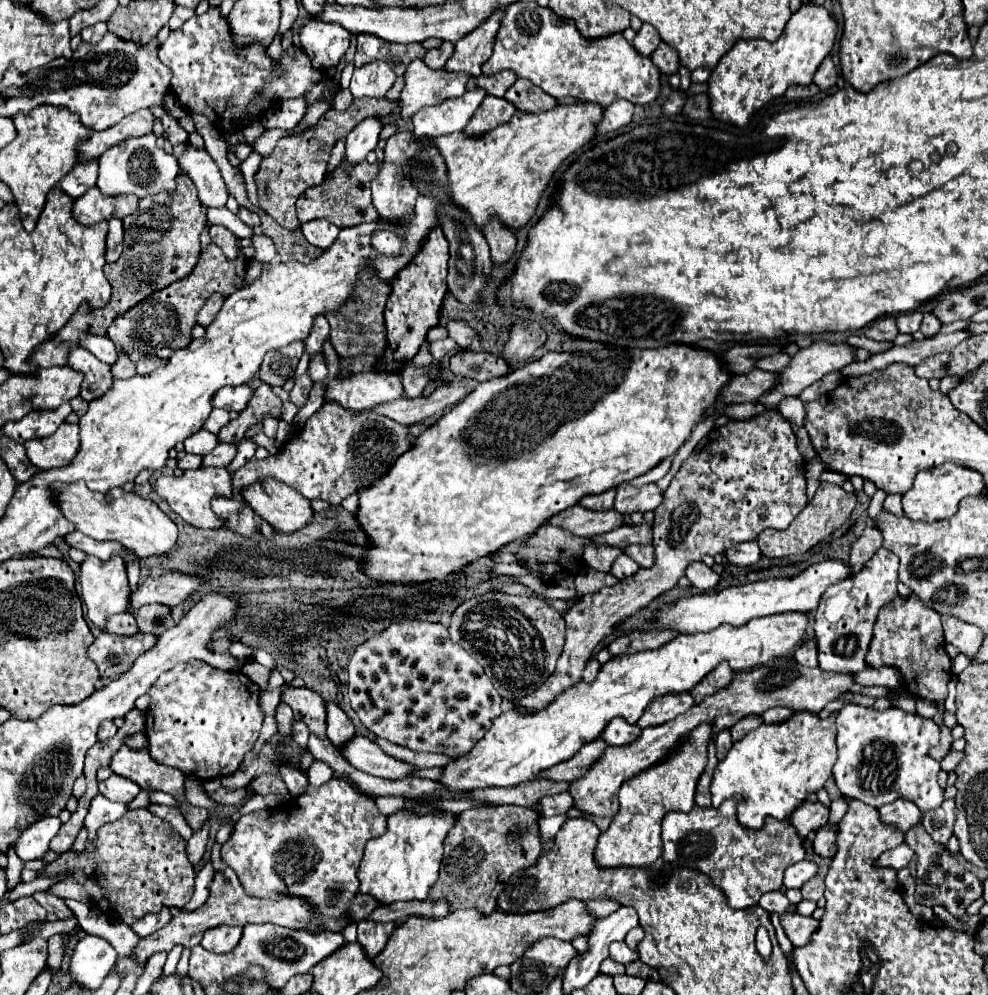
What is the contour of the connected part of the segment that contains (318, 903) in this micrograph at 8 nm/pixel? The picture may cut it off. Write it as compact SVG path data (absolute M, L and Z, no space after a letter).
M332 776L320 788L308 786L298 800L272 810L258 810L242 816L232 836L222 844L222 858L236 872L240 884L249 896L256 898L275 898L287 894L302 898L312 906L314 916L306 924L306 932L342 932L352 918L348 916L348 906L358 892L356 870L364 856L364 846L368 840L378 838L386 832L386 816L380 814L372 796L360 792L350 780Z

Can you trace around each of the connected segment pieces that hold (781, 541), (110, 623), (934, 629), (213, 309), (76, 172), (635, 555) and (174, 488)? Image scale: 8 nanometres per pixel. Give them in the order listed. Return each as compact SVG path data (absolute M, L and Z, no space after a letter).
M822 482L816 490L812 502L796 516L796 520L792 522L792 526L788 526L788 530L778 530L778 532L776 530L764 530L758 536L758 546L760 546L762 556L766 556L766 558L788 558L788 556L808 552L810 548L814 548L822 540L826 540L834 530L838 530L850 518L854 506L856 506L856 494L844 492L842 486Z
M120 612L120 614L108 616L102 630L112 632L112 634L118 634L118 636L132 636L134 632L138 632L136 630L136 622L134 622L134 616L130 612Z
M914 592L908 598L896 596L890 604L886 604L876 618L874 634L868 646L866 654L866 666L868 668L880 668L880 666L894 666L902 676L902 688L918 698L924 698L932 704L940 704L946 700L948 694L948 680L952 678L952 660L948 658L944 650L944 634L940 630L940 614L926 606Z
M214 294L204 306L202 306L202 310L198 312L198 316L196 316L196 324L200 324L200 326L208 326L214 318L216 318L216 314L218 314L218 310L222 308L222 302L224 302L226 298L222 296L222 294Z
M88 162L88 166L74 166L58 182L58 186L60 186L60 190L64 194L68 194L72 200L76 200L82 194L86 194L86 190L96 186L96 178L98 178L98 164L96 162Z
M634 544L634 546L624 548L624 552L626 552L632 560L636 560L642 568L650 568L650 566L656 562L652 544Z
M198 468L198 470L188 470L184 476L160 476L156 480L156 492L162 496L170 508L182 516L184 522L196 526L196 528L222 528L224 520L212 512L210 500L212 496L232 496L232 482L230 482L230 472L226 468Z

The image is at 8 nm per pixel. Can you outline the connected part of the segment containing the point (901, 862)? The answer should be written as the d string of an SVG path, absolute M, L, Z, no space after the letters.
M900 844L892 850L886 850L880 854L880 858L876 860L876 866L880 868L894 868L894 870L900 870L900 868L906 868L908 862L912 860L912 850L906 846L906 844Z

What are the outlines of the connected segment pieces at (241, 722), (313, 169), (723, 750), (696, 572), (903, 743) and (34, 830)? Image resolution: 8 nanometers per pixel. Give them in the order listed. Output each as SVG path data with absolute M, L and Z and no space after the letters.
M200 660L176 664L164 672L156 684L148 690L150 706L146 710L146 736L150 756L164 766L182 770L186 776L198 776L200 780L224 778L234 774L244 756L252 750L264 720L264 712L258 704L260 688L242 672L224 672L212 668Z
M362 98L362 100L354 100L352 106L344 112L338 112L334 108L328 110L326 114L322 114L322 118L318 120L318 124L314 128L310 128L302 134L296 134L296 136L282 138L278 142L278 146L274 148L274 152L262 160L260 170L254 176L262 210L266 210L280 226L284 226L288 230L300 228L300 222L296 222L296 200L304 190L308 190L312 186L320 186L324 182L326 164L328 164L334 144L338 140L346 138L348 132L354 130L364 118L372 118L372 116L384 118L390 114L394 114L394 118L396 118L398 110L400 110L400 104L392 104L386 98L380 98L380 100Z
M722 730L720 734L718 734L718 738L716 738L716 750L718 750L718 760L724 760L726 758L726 754L728 754L728 750L732 748L732 740L730 740L730 732L728 730Z
M692 562L692 566L688 566L688 570L686 570L686 578L692 582L694 588L698 588L702 592L716 588L716 584L720 582L720 576L702 562Z
M848 704L838 712L836 724L838 760L832 776L842 796L856 798L874 808L904 798L914 802L922 812L944 802L944 790L938 786L940 764L928 756L928 750L940 740L940 728L932 720L898 708L880 712Z
M42 818L40 822L32 824L16 842L16 854L22 862L28 860L42 860L44 854L50 850L50 840L58 834L60 820L58 818Z

